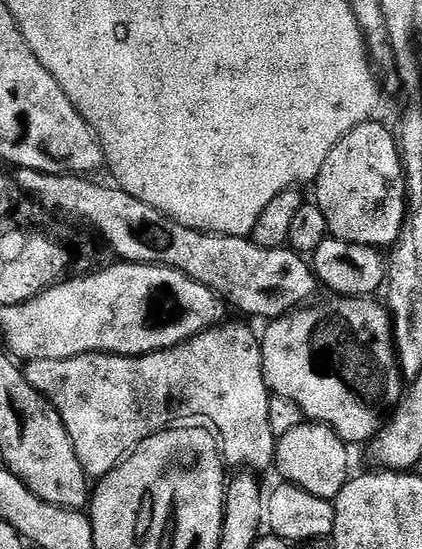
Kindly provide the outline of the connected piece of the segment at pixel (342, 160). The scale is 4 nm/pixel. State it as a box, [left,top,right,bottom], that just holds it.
[314,119,406,247]

